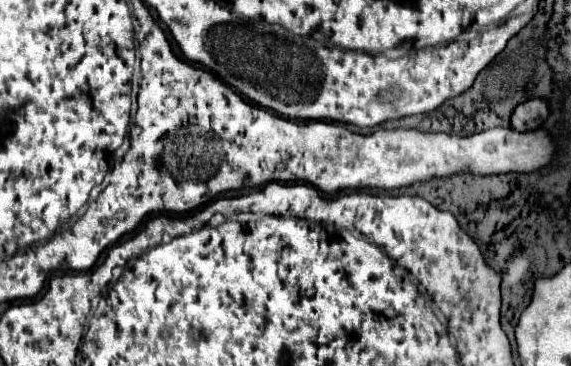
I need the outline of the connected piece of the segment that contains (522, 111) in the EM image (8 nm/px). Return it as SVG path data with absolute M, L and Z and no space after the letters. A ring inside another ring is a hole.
M529 99L513 111L511 127L517 131L531 131L537 129L549 117L549 101L547 99Z

